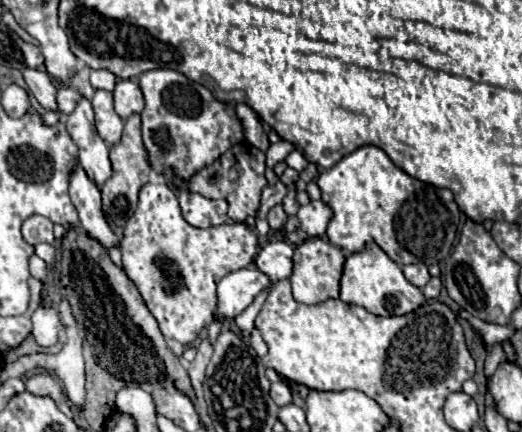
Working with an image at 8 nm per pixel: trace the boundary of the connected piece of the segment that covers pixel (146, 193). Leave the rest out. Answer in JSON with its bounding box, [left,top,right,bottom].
[121,184,257,346]

